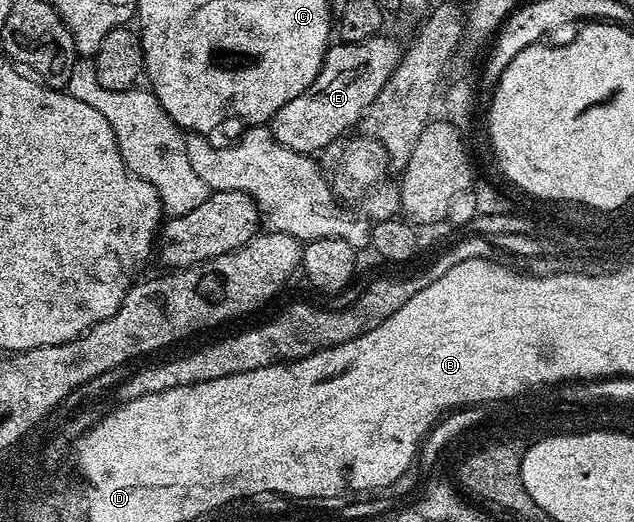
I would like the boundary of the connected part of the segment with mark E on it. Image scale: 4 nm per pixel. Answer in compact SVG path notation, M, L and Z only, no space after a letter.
M381 33L361 43L337 42L329 46L315 81L302 94L294 97L294 101L286 101L286 105L282 105L282 109L272 116L270 130L274 138L286 145L286 149L312 155L316 151L323 152L336 138L355 128L365 118L382 85L386 85L400 64L402 47L387 39L386 35Z

